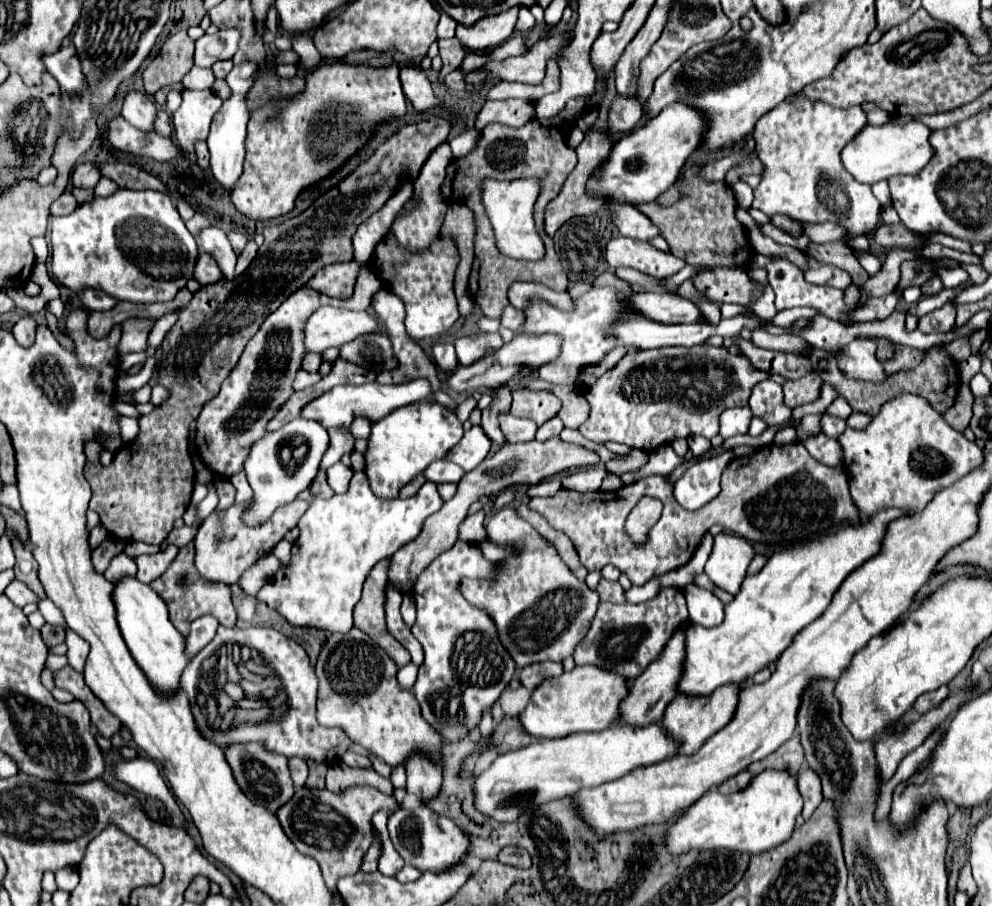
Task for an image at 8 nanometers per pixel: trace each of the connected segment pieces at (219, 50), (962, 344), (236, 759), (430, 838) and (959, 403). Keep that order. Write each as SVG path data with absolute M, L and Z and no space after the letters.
M220 30L214 36L204 34L202 38L196 40L194 54L196 66L212 68L212 64L218 60L230 60L238 50L238 40L240 40L238 30Z
M958 338L958 340L954 340L952 344L946 344L944 350L946 350L946 354L948 354L952 360L962 362L962 360L966 360L966 358L970 356L970 344L968 344L968 338Z
M230 744L224 748L224 756L234 772L234 778L238 782L238 786L244 790L244 794L268 808L270 812L276 812L282 804L286 804L292 794L294 794L294 786L292 786L292 778L290 778L290 770L288 770L288 758L278 754L278 752L270 752L266 750L264 744Z
M420 806L418 810L406 812L404 808L398 808L388 818L388 834L396 848L396 852L404 858L406 864L412 864L420 872L432 870L440 872L454 864L458 864L466 852L468 852L468 836L448 818L434 814L428 806Z
M962 386L958 390L958 400L954 402L952 408L948 408L942 418L952 426L956 428L958 432L962 432L968 424L970 424L970 418L972 418L972 402L974 402L974 396L970 392L968 386Z

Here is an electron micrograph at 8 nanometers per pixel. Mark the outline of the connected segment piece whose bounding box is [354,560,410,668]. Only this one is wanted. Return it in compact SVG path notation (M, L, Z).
M388 560L378 562L370 572L364 584L362 598L354 608L354 628L366 632L380 648L384 648L384 652L388 652L388 656L396 662L396 666L402 668L410 662L410 654L386 630L386 620L384 620L386 572L388 572Z

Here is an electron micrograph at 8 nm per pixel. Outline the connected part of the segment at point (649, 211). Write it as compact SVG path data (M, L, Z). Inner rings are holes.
M690 166L684 170L678 186L682 196L670 206L662 206L658 200L632 206L640 208L640 212L660 228L660 236L668 242L670 252L688 264L700 266L704 270L720 266L746 270L752 258L752 246L744 226L736 220L738 202L732 188L726 182L702 180L700 166Z

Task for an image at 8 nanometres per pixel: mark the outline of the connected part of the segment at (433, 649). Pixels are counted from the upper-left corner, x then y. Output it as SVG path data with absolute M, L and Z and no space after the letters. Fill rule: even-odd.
M458 540L418 576L412 590L416 604L412 634L422 644L426 656L412 692L422 708L424 720L432 728L438 728L448 742L464 738L470 728L480 724L482 714L500 698L516 668L512 656L498 640L494 620L490 620L484 608L470 604L460 592L464 578L494 580L498 568L500 564L486 562L480 546Z

